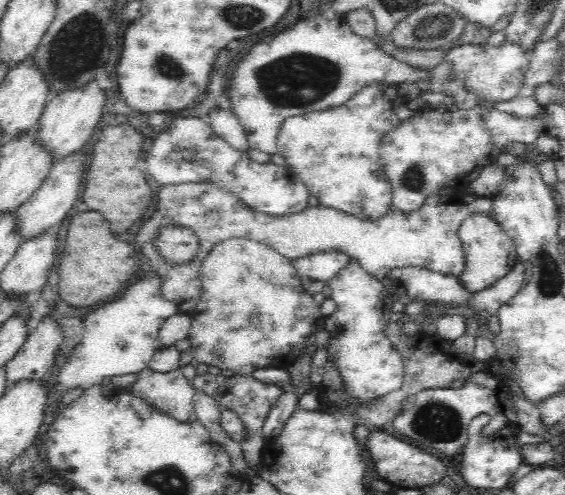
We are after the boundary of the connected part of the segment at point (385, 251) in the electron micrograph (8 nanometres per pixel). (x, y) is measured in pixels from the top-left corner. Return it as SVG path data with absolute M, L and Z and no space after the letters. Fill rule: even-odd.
M177 184L175 186L159 186L157 187L157 204L155 204L155 212L148 216L146 220L137 224L135 230L135 244L139 246L141 254L146 260L151 262L153 269L163 277L163 286L161 292L163 298L179 307L193 307L201 296L201 264L207 258L207 255L217 244L225 242L225 240L257 240L261 244L266 244L275 252L288 259L298 259L314 252L339 251L347 254L349 257L355 257L361 266L371 276L378 281L384 281L384 276L389 269L399 268L425 268L430 272L439 272L444 275L459 276L465 272L465 251L463 250L463 241L459 239L459 226L465 219L472 214L490 214L491 200L490 197L475 196L471 203L458 203L450 201L447 203L438 202L438 195L427 197L425 205L418 211L405 214L395 208L379 220L361 220L358 217L347 215L343 212L331 208L325 208L319 205L317 208L307 208L300 214L273 217L265 215L261 212L255 212L243 204L239 203L234 196L231 196L226 190L215 188L214 184ZM181 224L181 226L191 228L195 231L195 235L199 237L199 254L193 262L189 264L179 264L179 266L168 266L164 264L158 254L154 250L151 240L154 234L167 225Z

